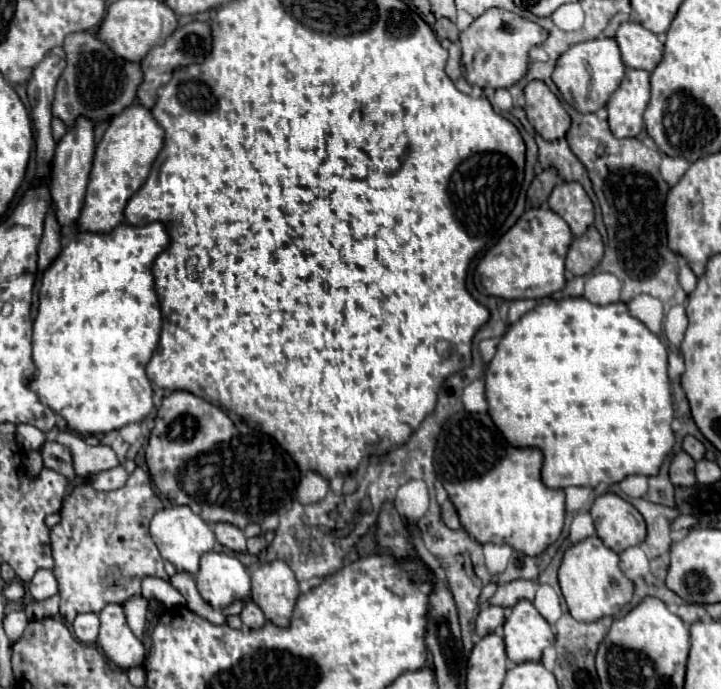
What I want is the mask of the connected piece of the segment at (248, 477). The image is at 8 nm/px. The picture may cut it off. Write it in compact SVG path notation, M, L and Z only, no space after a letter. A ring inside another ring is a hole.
M173 391L171 395L163 397L145 453L155 487L171 503L189 505L207 523L225 521L237 525L239 529L245 529L249 523L261 523L267 515L293 501L295 487L299 483L299 469L295 461L287 455L287 451L281 449L281 445L273 437L251 427L247 429L247 433L243 433L243 429L239 429L217 405L189 391Z

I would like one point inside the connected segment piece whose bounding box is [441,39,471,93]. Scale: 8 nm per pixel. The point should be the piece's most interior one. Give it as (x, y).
(453, 69)

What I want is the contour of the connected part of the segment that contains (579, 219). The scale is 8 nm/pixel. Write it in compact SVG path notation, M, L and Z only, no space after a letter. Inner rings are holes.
M559 183L549 195L549 209L565 219L573 237L581 237L593 223L593 205L577 183Z

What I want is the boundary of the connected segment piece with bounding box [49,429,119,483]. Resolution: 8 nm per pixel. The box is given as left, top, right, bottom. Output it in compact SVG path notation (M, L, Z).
M53 429L49 437L57 439L59 443L63 443L71 449L75 473L83 483L89 483L89 477L97 475L99 471L107 471L107 469L113 469L119 465L113 449L107 445L89 447L79 435L69 435L67 431L61 433L57 429Z

